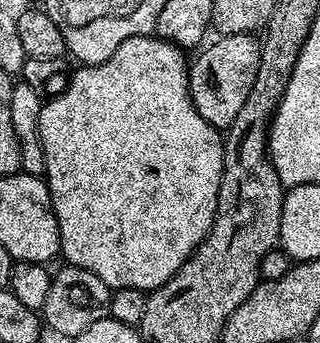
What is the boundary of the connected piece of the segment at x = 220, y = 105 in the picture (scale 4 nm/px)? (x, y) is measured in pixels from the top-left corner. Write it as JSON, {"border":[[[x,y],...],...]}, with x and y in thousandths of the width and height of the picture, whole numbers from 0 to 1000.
{"border":[[[775,93],[678,105],[669,120],[656,140],[631,137],[613,155],[616,178],[591,187],[591,259],[609,321],[622,321],[622,332],[659,356],[659,367],[713,379],[722,356],[734,356],[734,332],[747,332],[759,297],[772,297],[784,251],[797,251],[816,134],[806,108]]]}

